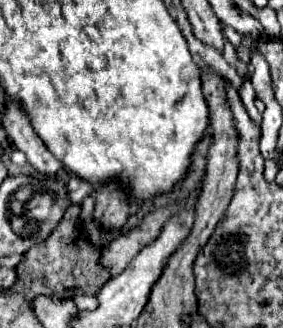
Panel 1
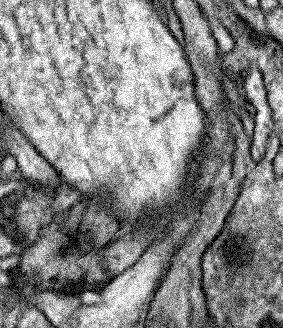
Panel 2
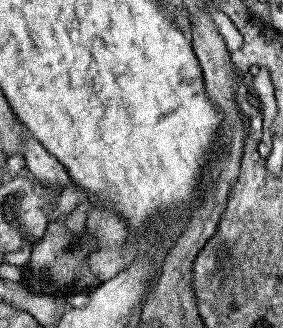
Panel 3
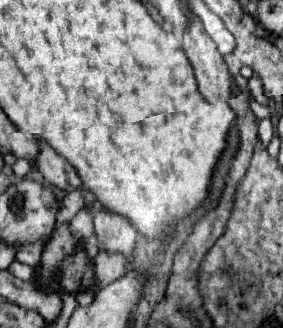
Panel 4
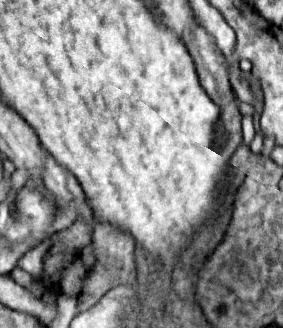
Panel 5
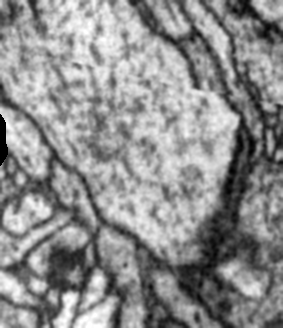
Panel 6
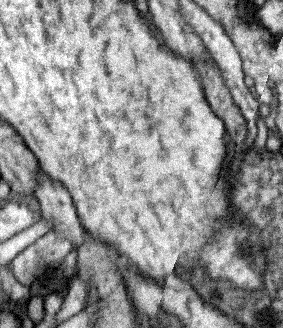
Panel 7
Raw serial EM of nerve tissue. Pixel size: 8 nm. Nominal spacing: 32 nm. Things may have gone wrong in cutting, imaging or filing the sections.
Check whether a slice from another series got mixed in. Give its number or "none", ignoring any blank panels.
none

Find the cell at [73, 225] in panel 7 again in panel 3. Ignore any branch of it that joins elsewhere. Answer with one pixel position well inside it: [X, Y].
[43, 166]

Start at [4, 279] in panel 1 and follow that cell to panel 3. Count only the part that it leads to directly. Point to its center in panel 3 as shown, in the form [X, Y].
[9, 272]

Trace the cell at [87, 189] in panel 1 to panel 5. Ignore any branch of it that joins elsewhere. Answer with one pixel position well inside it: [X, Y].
[64, 219]

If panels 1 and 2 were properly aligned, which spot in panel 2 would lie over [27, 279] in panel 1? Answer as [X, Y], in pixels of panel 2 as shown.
[19, 283]

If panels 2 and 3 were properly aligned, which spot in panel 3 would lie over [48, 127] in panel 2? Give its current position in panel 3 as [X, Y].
[56, 123]

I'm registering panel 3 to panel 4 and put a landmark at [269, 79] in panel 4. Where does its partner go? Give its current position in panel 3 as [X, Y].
[278, 78]

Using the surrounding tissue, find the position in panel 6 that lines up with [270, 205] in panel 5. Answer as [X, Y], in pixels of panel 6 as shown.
[274, 201]

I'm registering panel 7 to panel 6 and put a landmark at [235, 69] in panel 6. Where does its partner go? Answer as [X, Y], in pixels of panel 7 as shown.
[244, 81]

